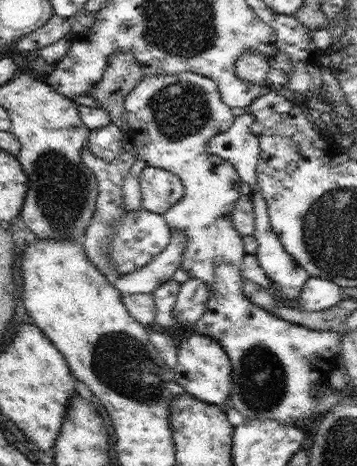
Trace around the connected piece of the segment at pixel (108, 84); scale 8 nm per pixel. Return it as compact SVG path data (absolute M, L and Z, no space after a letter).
M131 51L129 53L113 53L109 57L109 63L107 63L103 78L86 91L89 97L93 97L97 101L97 105L101 105L109 113L112 127L123 130L129 128L123 101L125 101L126 95L129 95L129 91L133 90L142 81L144 75L145 71L141 68Z

